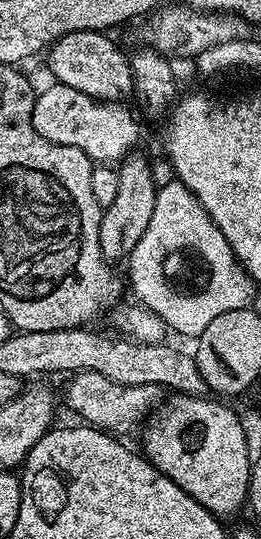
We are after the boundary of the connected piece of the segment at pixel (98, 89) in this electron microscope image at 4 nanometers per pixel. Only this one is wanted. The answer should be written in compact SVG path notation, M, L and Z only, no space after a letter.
M69 32L55 40L48 49L50 72L57 83L72 90L80 90L93 100L118 102L122 96L134 92L134 76L130 73L130 61L109 40L106 32Z

